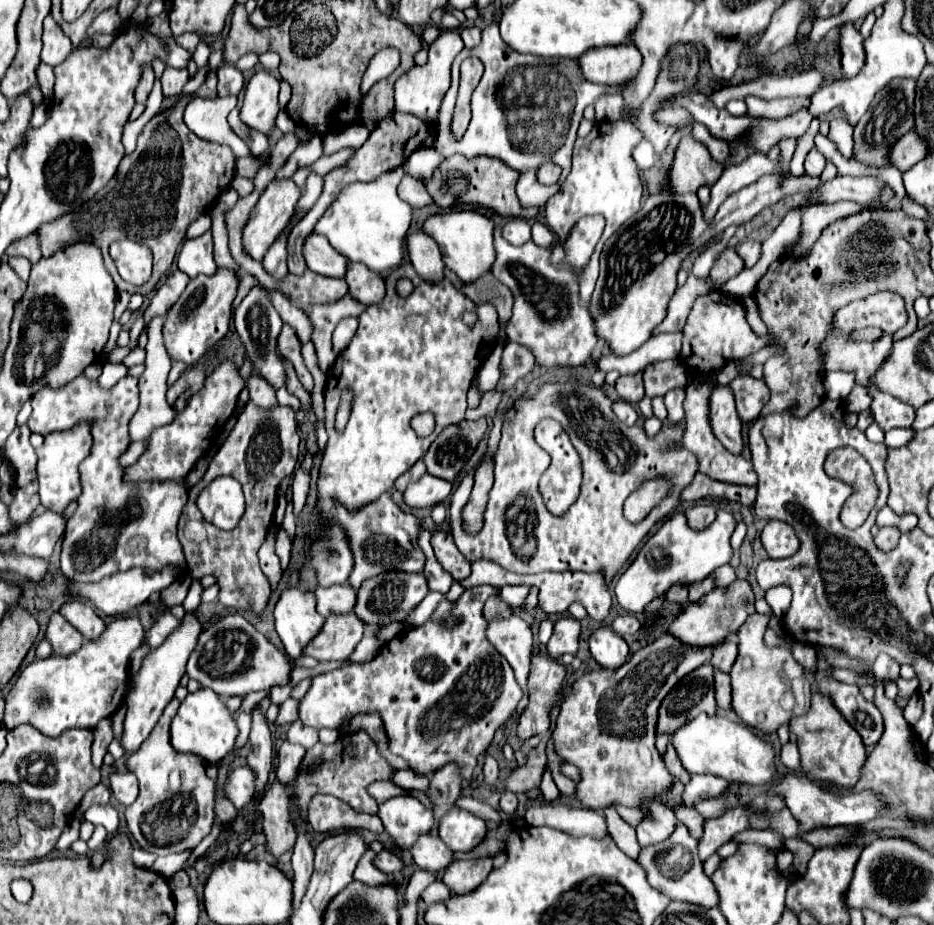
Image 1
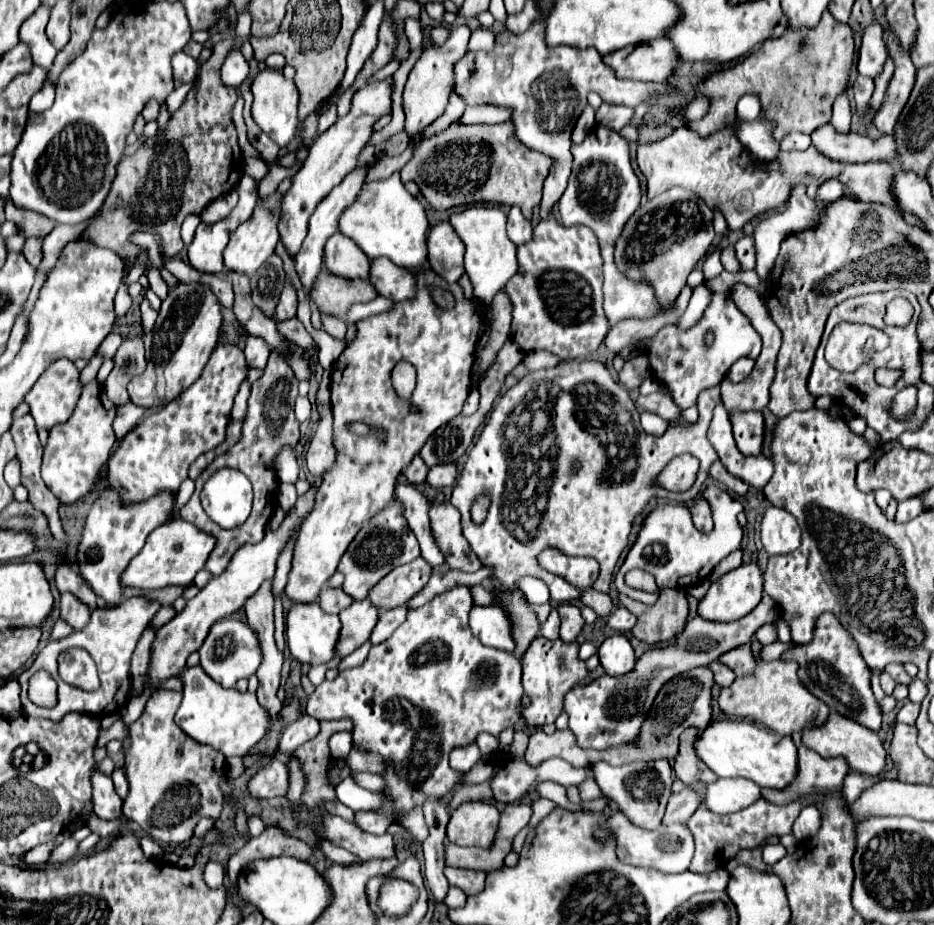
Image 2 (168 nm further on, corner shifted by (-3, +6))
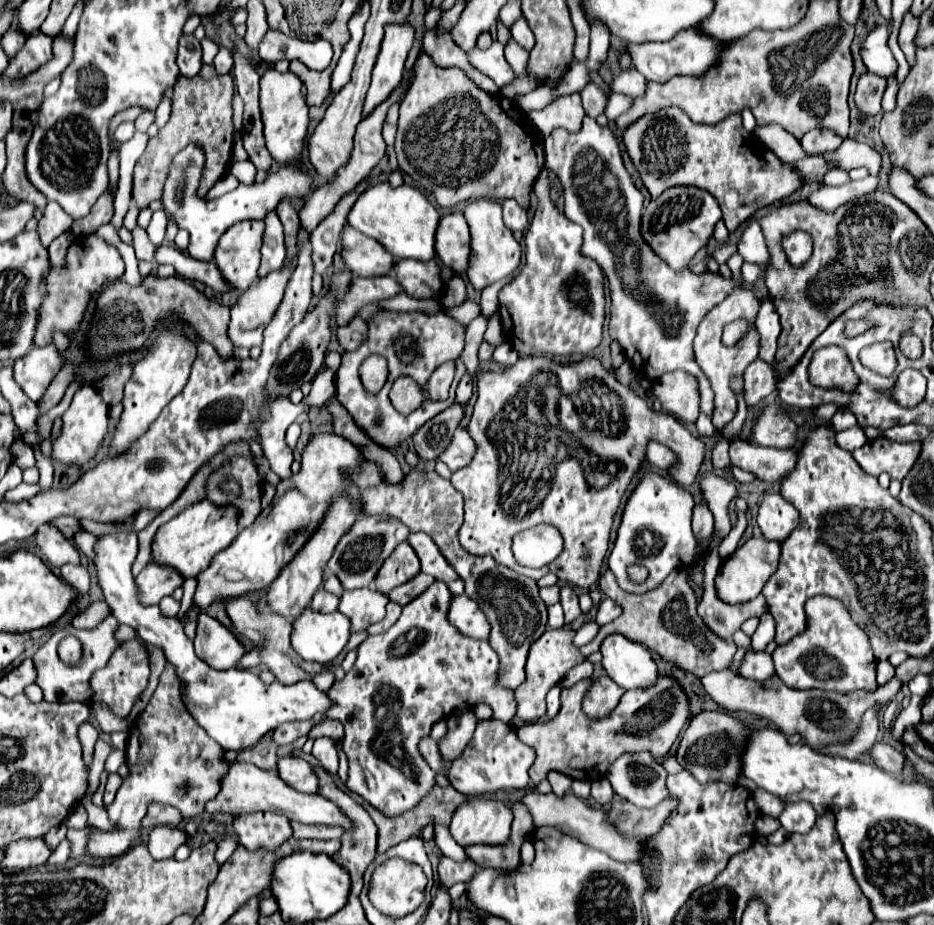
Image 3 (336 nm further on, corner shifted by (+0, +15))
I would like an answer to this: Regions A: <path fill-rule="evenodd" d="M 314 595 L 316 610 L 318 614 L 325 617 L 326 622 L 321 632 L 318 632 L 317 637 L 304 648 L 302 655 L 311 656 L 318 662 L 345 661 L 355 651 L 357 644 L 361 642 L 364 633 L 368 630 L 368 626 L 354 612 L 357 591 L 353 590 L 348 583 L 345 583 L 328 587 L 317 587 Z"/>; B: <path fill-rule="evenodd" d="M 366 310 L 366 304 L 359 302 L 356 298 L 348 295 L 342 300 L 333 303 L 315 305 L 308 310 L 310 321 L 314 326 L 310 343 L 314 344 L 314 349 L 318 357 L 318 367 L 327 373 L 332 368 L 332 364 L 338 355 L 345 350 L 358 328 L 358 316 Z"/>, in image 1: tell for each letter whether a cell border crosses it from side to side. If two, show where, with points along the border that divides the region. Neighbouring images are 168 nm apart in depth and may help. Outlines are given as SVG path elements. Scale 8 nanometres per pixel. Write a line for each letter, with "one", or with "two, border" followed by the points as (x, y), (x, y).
A: two, border (353, 611), (332, 613), (325, 618)
B: two, border (357, 319), (354, 316), (347, 316), (334, 327), (331, 335), (331, 348), (336, 356)

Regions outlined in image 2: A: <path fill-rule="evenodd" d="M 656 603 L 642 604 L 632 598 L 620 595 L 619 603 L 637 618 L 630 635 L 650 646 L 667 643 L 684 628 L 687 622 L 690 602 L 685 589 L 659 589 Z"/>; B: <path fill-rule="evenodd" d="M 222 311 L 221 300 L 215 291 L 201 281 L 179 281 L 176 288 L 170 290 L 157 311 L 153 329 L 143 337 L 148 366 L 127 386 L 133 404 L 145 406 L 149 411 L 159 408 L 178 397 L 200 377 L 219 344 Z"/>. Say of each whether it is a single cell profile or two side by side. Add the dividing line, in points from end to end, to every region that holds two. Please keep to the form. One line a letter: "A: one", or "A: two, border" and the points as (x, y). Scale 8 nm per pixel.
A: one
B: one

